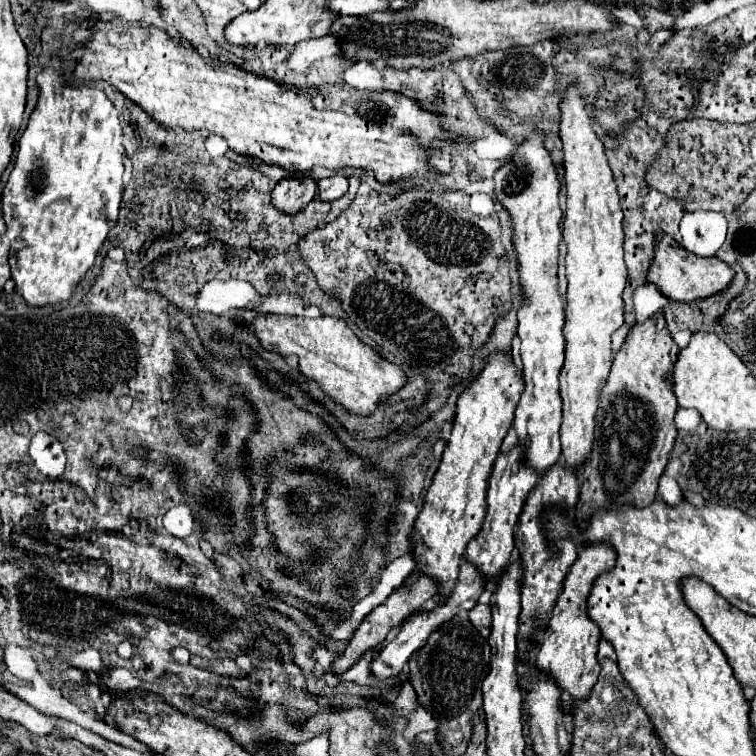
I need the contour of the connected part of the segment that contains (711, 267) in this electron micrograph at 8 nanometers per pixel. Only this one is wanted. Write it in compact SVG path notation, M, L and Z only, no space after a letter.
M662 233L654 243L654 261L650 263L646 279L654 283L660 293L672 301L696 301L700 297L710 297L730 285L734 271L720 261L718 257L698 257L694 253L686 253L670 235Z

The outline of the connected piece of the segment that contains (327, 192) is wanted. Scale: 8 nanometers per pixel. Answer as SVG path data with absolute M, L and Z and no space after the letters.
M332 175L328 179L318 181L318 197L322 197L322 201L334 201L342 197L346 189L348 189L348 179L342 175Z

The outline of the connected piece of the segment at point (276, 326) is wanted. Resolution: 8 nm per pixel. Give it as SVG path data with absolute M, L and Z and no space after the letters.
M258 315L258 327L254 327L250 323L238 323L236 329L252 333L264 349L274 351L274 353L282 355L284 359L288 355L296 353L300 357L300 373L304 377L316 381L320 385L320 389L328 397L332 397L336 403L346 407L346 411L360 415L360 417L372 415L382 401L386 401L388 397L398 393L400 387L404 387L408 381L406 373L402 369L398 369L398 365L382 359L372 347L368 347L364 341L358 339L358 335L348 327L348 323L344 319L338 319L338 317L308 319L308 317L284 317L284 315Z

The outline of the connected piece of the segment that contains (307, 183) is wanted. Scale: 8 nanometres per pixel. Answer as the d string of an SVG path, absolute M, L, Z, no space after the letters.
M312 177L282 179L272 191L272 205L282 213L298 213L316 197L316 181Z

